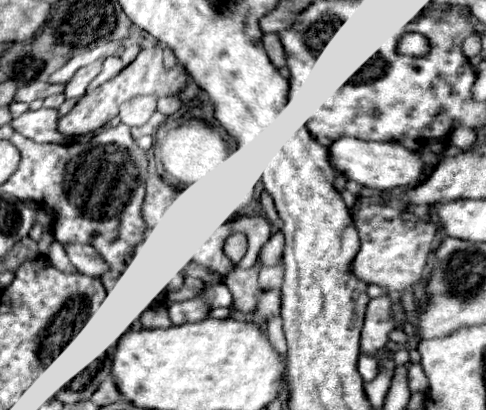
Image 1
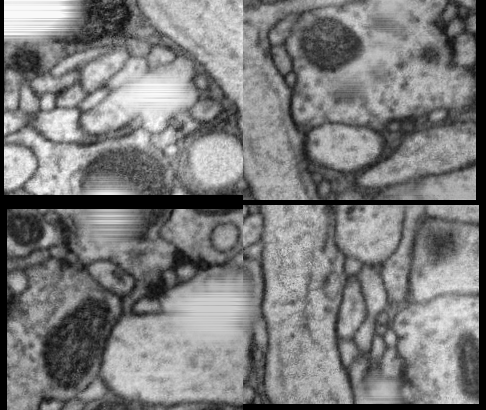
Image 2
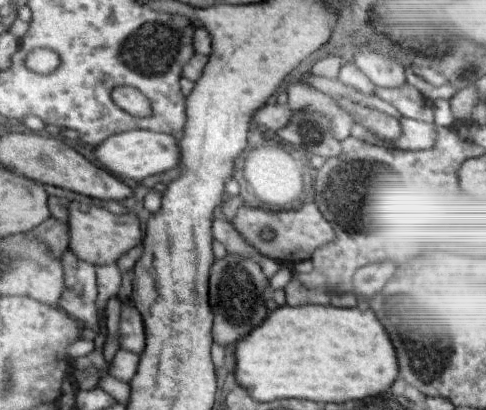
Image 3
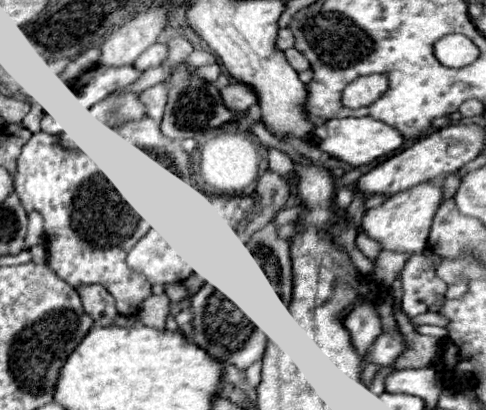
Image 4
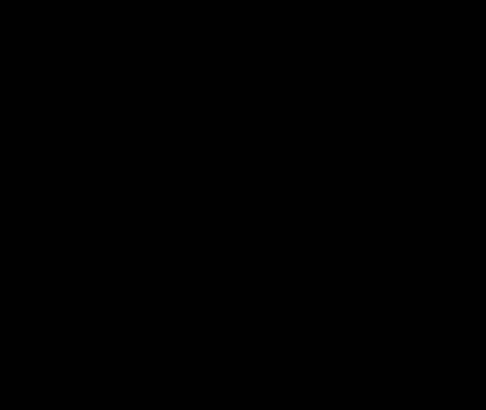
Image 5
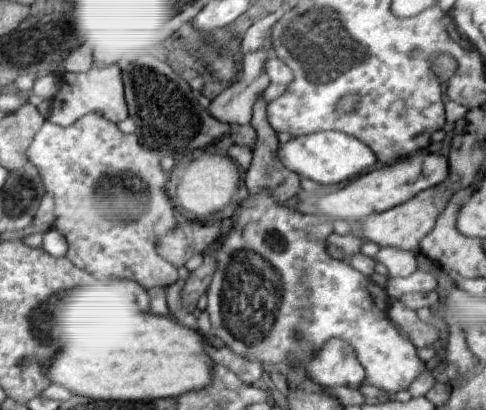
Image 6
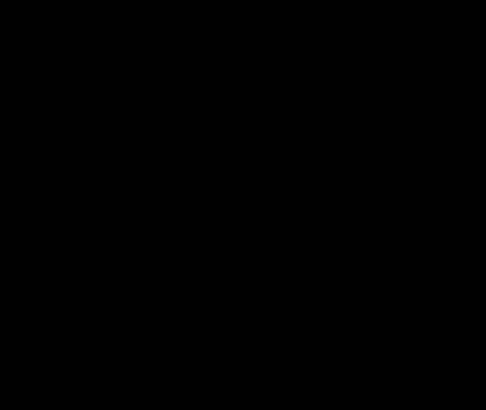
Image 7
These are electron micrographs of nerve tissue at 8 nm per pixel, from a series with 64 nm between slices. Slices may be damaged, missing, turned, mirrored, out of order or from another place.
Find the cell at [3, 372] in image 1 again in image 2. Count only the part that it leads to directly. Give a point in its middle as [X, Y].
[51, 348]

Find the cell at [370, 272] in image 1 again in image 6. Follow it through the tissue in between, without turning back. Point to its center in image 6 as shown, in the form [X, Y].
[403, 228]

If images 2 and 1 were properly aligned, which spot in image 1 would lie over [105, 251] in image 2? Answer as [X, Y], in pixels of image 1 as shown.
[87, 236]

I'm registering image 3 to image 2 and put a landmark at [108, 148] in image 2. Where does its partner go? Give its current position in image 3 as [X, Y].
[380, 159]

